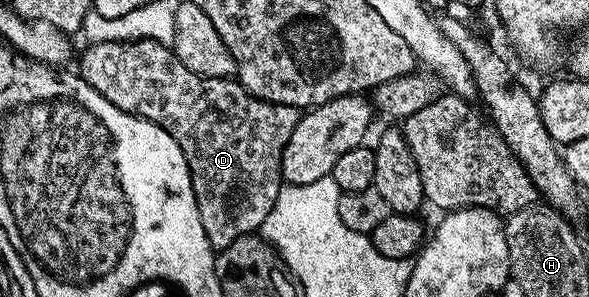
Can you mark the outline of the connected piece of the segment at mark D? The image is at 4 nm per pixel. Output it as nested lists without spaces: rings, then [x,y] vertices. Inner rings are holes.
[[[110,40],[108,44],[88,43],[86,47],[87,49],[84,50],[83,57],[79,60],[79,68],[77,67],[78,75],[82,76],[85,82],[89,82],[89,86],[93,86],[93,90],[97,90],[102,96],[109,98],[109,102],[113,102],[113,106],[117,106],[121,110],[139,117],[141,120],[148,120],[157,126],[161,126],[174,138],[177,146],[181,146],[181,150],[185,154],[185,162],[189,166],[189,174],[193,182],[193,194],[197,202],[201,226],[205,226],[205,234],[209,238],[211,247],[218,250],[229,246],[237,238],[258,233],[263,226],[263,217],[269,214],[269,210],[273,210],[273,206],[277,202],[277,194],[283,180],[283,151],[289,142],[289,134],[293,134],[293,126],[297,126],[301,115],[300,109],[293,106],[285,106],[284,104],[270,104],[267,100],[258,100],[235,78],[205,78],[204,76],[193,74],[193,70],[186,68],[176,58],[174,51],[168,45],[159,44],[155,40],[132,40],[130,42]],[[219,204],[225,211],[232,212],[235,216],[219,216]]]

